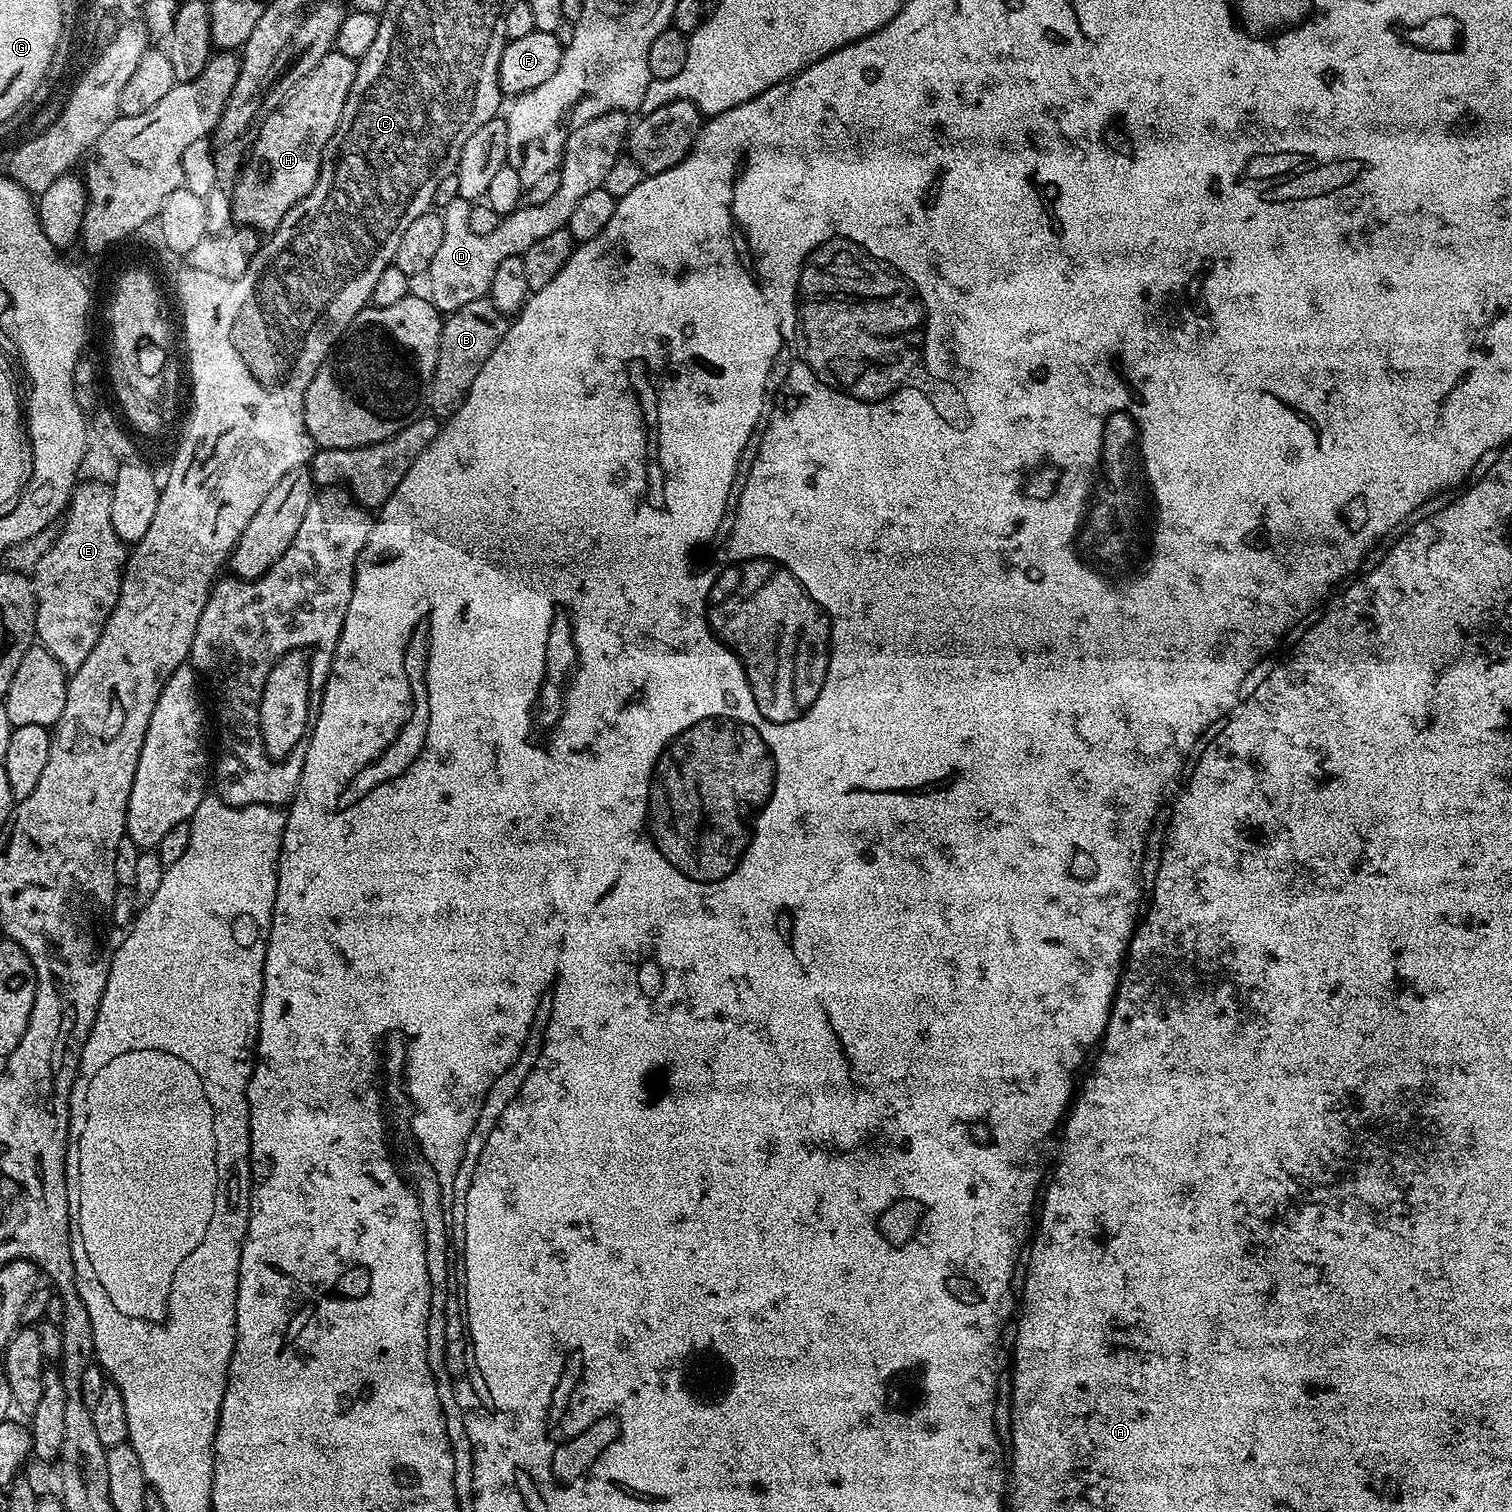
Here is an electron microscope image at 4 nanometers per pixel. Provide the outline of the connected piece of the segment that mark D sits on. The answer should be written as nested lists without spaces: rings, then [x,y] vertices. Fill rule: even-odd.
[[[607,112],[598,114],[598,118],[590,118],[586,126],[578,126],[570,134],[564,147],[564,156],[558,169],[560,185],[552,195],[550,202],[542,206],[530,206],[525,203],[514,211],[507,213],[501,219],[498,230],[490,234],[474,234],[470,230],[470,210],[472,204],[456,196],[442,210],[444,217],[444,233],[438,254],[434,254],[434,262],[430,262],[426,273],[428,292],[434,307],[442,314],[447,314],[466,306],[466,302],[474,302],[478,298],[488,296],[492,291],[494,270],[498,270],[498,262],[511,256],[523,256],[534,242],[554,234],[554,230],[568,227],[570,213],[574,206],[590,190],[603,188],[606,173],[614,166],[614,162],[625,151],[628,133],[630,131],[629,113]]]

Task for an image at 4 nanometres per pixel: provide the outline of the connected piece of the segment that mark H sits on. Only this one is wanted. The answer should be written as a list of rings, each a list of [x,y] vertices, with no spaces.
[[[335,50],[325,51],[321,56],[324,57],[295,81],[296,89],[263,117],[264,125],[262,120],[260,133],[258,128],[256,140],[254,136],[251,141],[240,175],[232,186],[232,218],[237,225],[271,233],[289,210],[310,194],[318,178],[324,147],[336,133],[357,65],[357,61]]]

